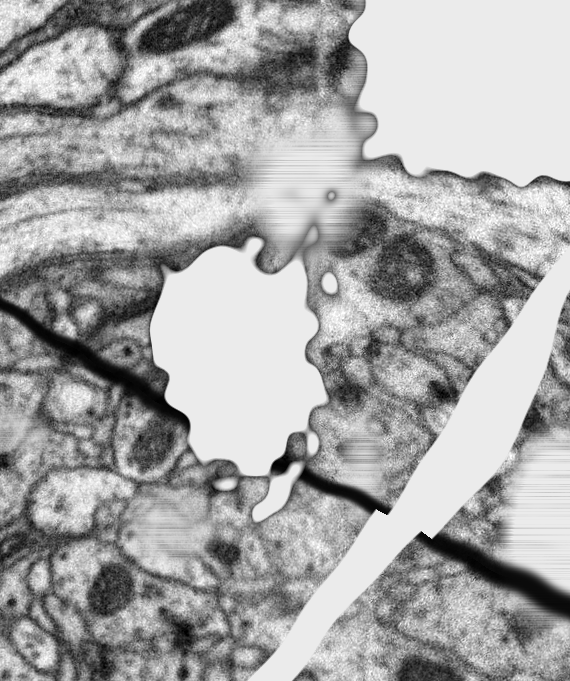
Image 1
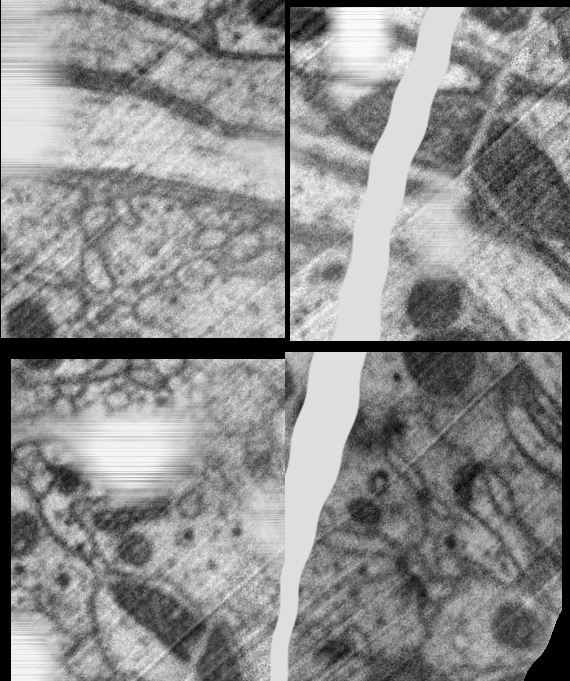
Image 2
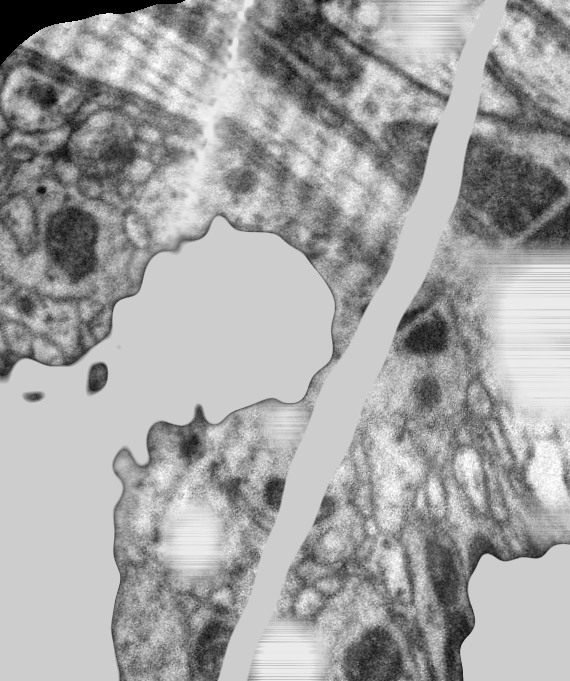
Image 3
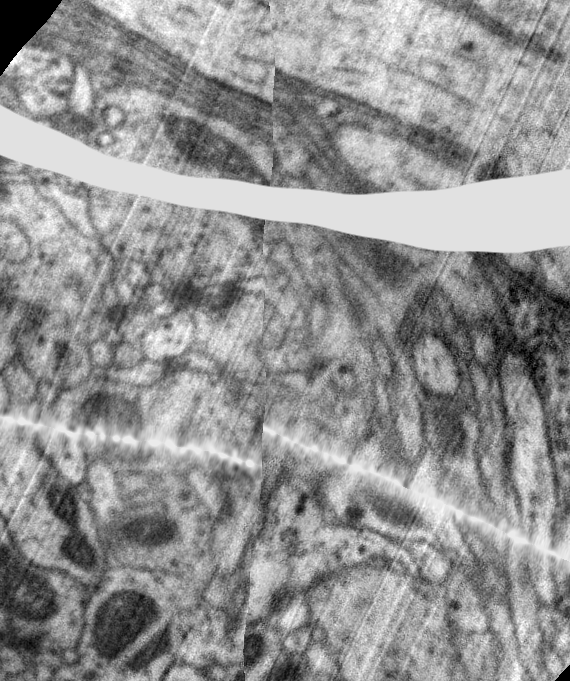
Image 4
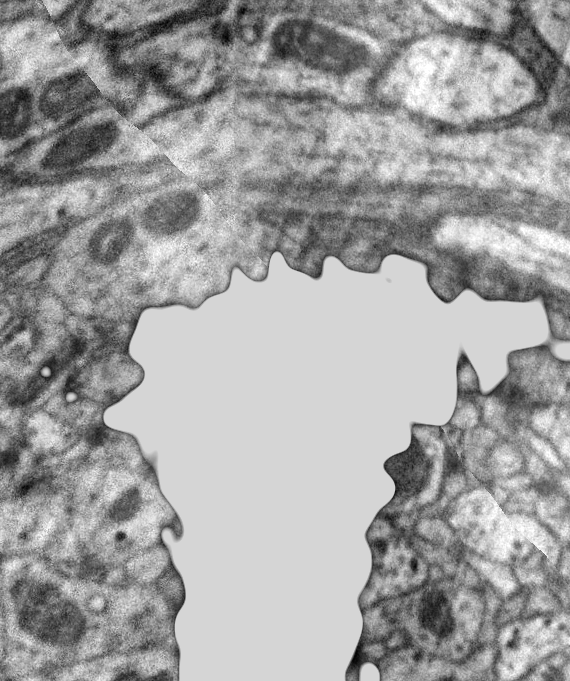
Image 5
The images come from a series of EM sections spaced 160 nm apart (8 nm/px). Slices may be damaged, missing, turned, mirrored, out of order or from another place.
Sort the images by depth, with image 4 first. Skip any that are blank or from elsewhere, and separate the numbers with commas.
4, 3, 2, 1, 5

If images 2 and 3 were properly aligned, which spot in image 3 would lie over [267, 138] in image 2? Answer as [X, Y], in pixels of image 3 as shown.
[350, 147]

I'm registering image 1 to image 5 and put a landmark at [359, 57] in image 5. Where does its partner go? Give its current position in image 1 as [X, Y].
[187, 37]

